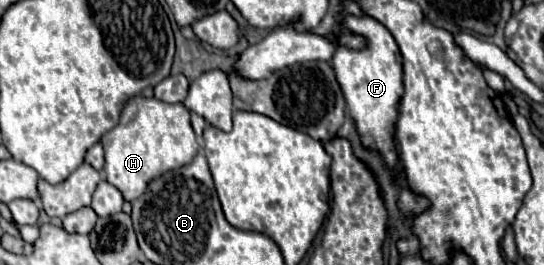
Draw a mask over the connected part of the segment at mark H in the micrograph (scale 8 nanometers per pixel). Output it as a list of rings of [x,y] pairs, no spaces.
[[[135,96],[125,104],[119,124],[101,138],[101,144],[105,148],[103,176],[127,202],[137,200],[151,180],[189,164],[199,150],[189,124],[189,110],[183,104],[167,104],[143,96]]]

